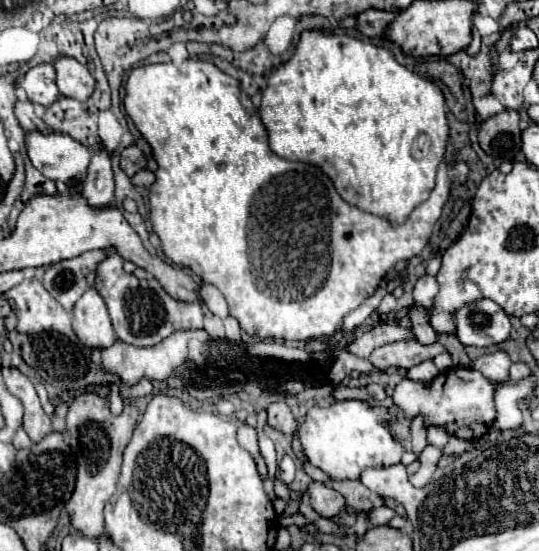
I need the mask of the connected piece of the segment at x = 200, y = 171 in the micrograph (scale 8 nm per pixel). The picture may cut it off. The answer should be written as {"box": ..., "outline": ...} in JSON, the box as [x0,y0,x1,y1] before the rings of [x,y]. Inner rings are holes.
{"box":[125,60,467,340],"outline":[[[185,60],[183,64],[175,66],[173,62],[169,64],[149,64],[149,66],[139,66],[133,68],[127,84],[125,84],[125,110],[129,114],[129,118],[135,122],[137,130],[141,132],[141,136],[151,144],[153,148],[153,156],[155,162],[159,164],[155,176],[155,184],[149,188],[151,196],[149,196],[149,204],[151,204],[151,222],[153,222],[153,230],[157,232],[157,236],[161,238],[163,244],[163,254],[167,258],[171,258],[177,266],[185,266],[191,268],[205,284],[213,284],[219,288],[219,292],[225,296],[227,304],[229,304],[229,314],[235,316],[241,324],[241,328],[251,334],[251,336],[259,336],[259,338],[275,338],[275,340],[313,340],[319,336],[333,336],[343,322],[343,316],[349,314],[351,310],[355,310],[367,296],[371,296],[379,284],[379,280],[391,270],[391,266],[395,266],[401,260],[411,260],[415,254],[419,254],[433,232],[433,226],[437,222],[437,218],[441,216],[441,210],[449,198],[451,192],[451,182],[457,180],[465,180],[467,178],[467,164],[459,162],[455,166],[447,166],[441,164],[439,172],[437,172],[437,184],[431,192],[431,198],[427,202],[423,202],[421,206],[417,206],[413,210],[413,214],[405,220],[405,224],[401,226],[389,226],[387,220],[373,216],[369,212],[361,212],[355,206],[349,206],[333,188],[333,182],[329,180],[329,176],[325,176],[317,166],[311,164],[299,164],[299,162],[291,162],[285,158],[279,158],[275,152],[271,152],[269,148],[269,140],[267,140],[267,130],[261,122],[259,110],[253,106],[251,98],[241,90],[239,82],[231,76],[227,76],[225,72],[221,72],[215,64],[205,62],[205,60]],[[247,222],[249,222],[249,254],[247,254]]]}

